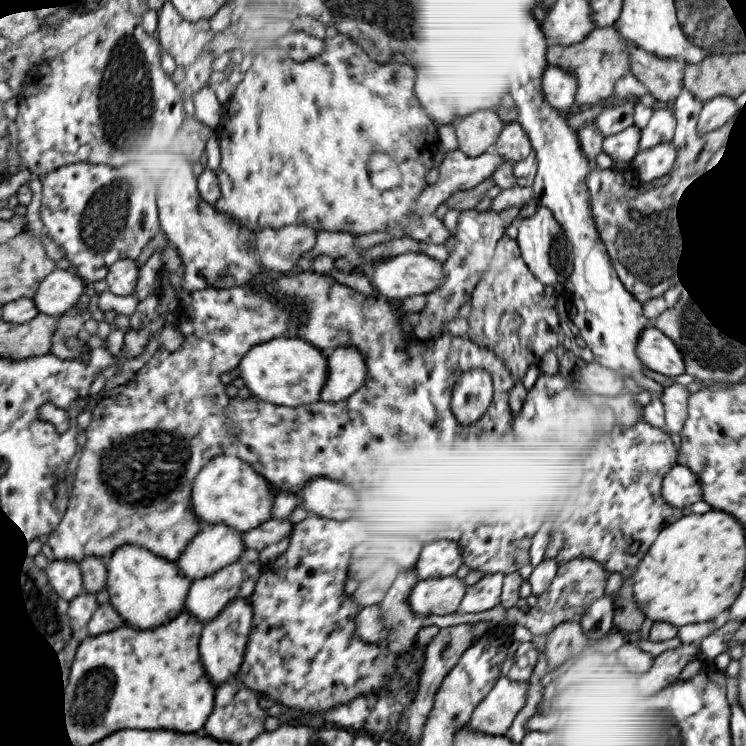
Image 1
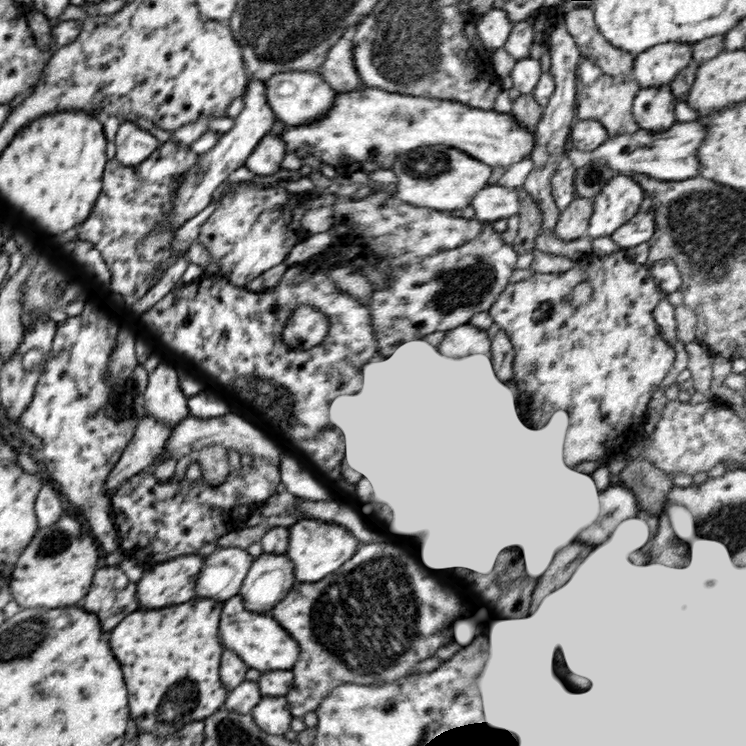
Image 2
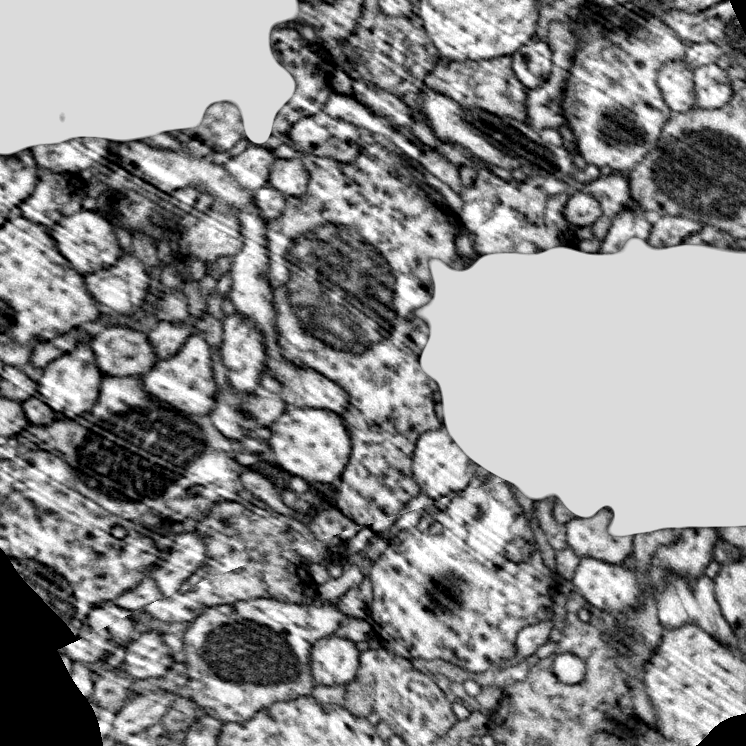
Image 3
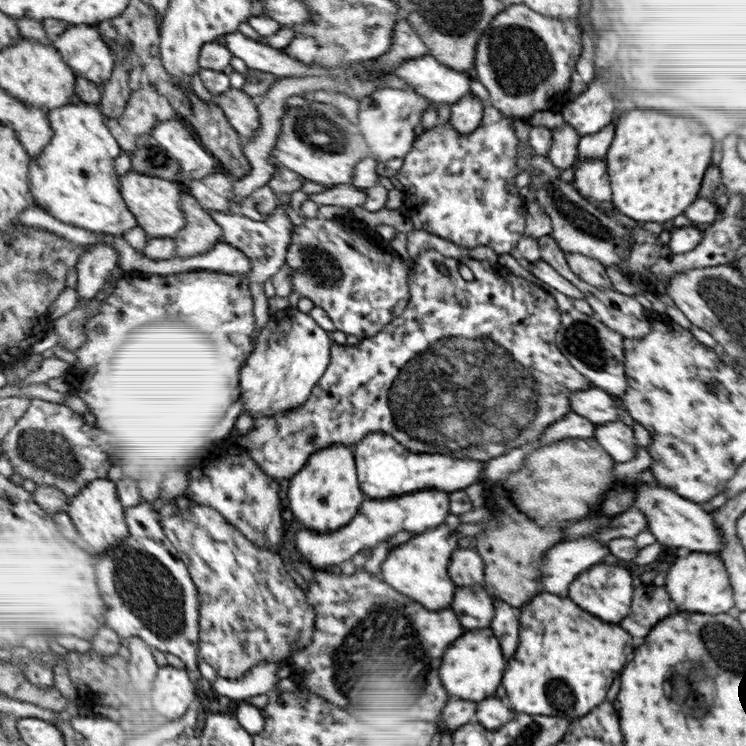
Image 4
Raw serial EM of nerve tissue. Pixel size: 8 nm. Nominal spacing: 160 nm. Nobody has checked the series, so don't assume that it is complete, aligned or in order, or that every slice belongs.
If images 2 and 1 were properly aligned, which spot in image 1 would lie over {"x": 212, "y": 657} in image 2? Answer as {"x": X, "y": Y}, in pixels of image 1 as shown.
{"x": 134, "y": 624}

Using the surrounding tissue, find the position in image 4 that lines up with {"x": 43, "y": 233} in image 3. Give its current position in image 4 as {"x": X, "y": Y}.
{"x": 615, "y": 626}

